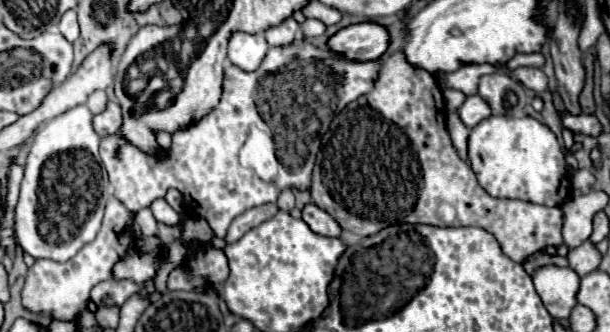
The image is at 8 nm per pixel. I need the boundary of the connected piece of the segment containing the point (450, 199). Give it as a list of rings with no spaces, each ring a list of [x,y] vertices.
[[[403,49],[383,59],[373,91],[349,103],[333,119],[329,127],[331,135],[323,137],[313,169],[313,185],[311,185],[313,203],[325,209],[335,221],[339,221],[341,227],[361,237],[375,235],[377,231],[393,223],[427,223],[437,227],[475,225],[491,233],[501,245],[503,253],[515,263],[523,263],[529,255],[537,251],[559,247],[563,241],[561,209],[517,199],[511,201],[491,197],[477,183],[475,173],[453,147],[451,137],[445,129],[445,113],[447,113],[445,99],[433,75],[427,75],[427,71],[415,71],[415,67],[407,63]]]

